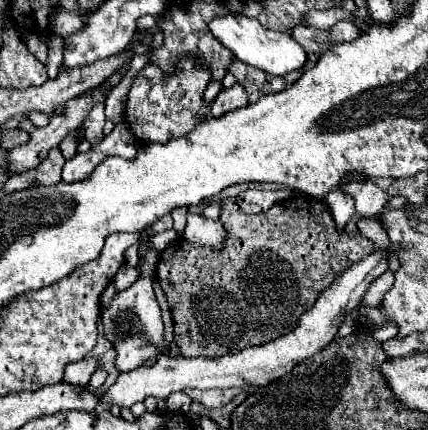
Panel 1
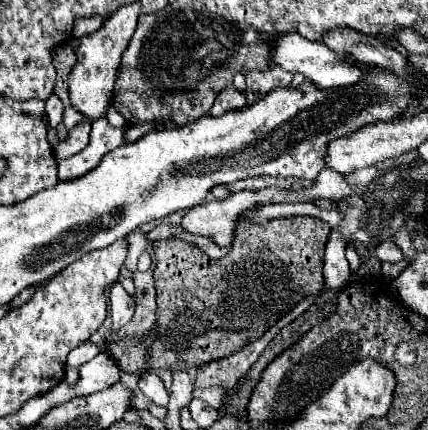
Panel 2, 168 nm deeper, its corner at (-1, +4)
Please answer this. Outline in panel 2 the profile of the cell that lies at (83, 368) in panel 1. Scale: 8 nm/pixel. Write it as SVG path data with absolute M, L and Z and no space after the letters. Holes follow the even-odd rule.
M84 341L82 345L78 345L76 349L72 349L70 353L68 353L68 361L66 361L66 365L68 367L80 367L80 365L84 365L84 363L88 363L92 357L96 357L100 351L98 351L98 347L92 343L92 341Z

